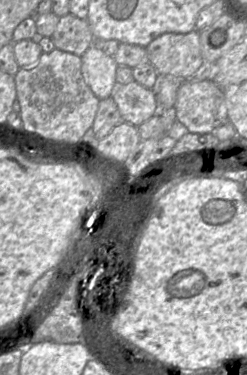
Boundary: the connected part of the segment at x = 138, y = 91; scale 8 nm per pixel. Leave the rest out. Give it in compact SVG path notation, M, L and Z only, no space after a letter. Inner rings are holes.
M137 82L117 86L111 96L124 122L140 126L158 113L158 103L153 90Z

